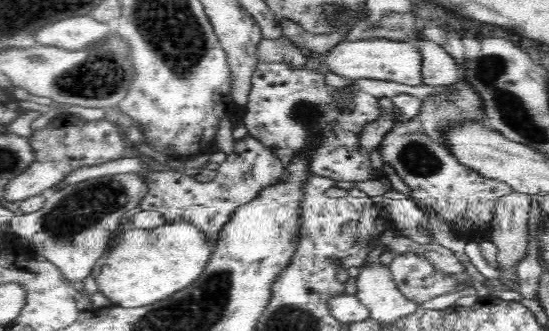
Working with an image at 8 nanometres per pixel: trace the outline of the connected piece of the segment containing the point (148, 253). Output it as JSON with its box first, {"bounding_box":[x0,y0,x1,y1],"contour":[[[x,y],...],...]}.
{"bounding_box":[95,222,214,308],"contour":[[[167,222],[153,229],[129,227],[117,239],[114,248],[105,259],[99,275],[95,281],[97,291],[110,299],[113,305],[125,308],[138,308],[164,300],[169,295],[185,289],[204,272],[209,258],[214,251],[213,243],[201,229],[187,222]]]}

